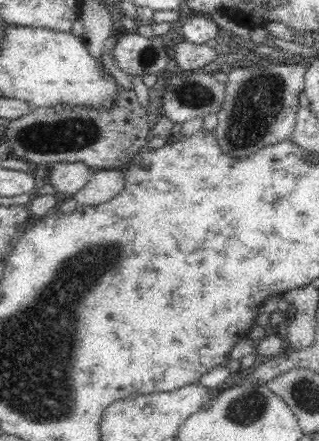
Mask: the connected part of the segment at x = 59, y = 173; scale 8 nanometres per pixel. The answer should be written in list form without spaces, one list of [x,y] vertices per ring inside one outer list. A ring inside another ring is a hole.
[[[56,163],[52,167],[48,184],[61,200],[74,198],[93,177],[93,170],[82,163]]]

